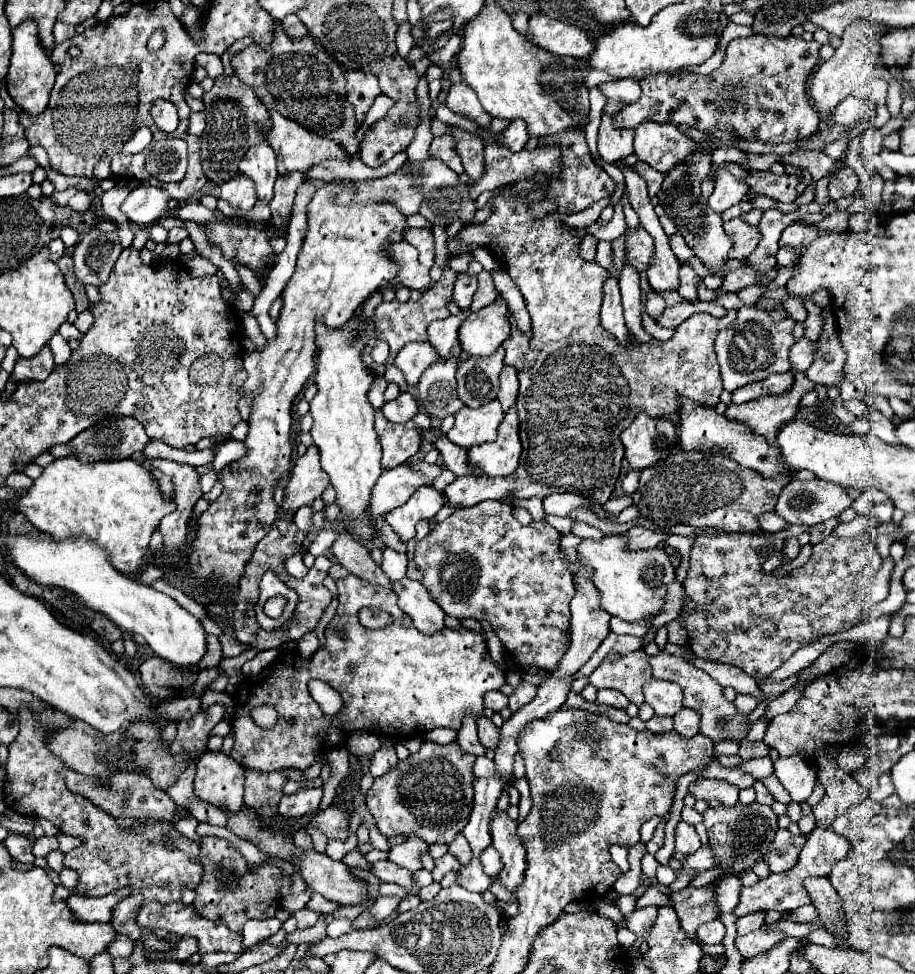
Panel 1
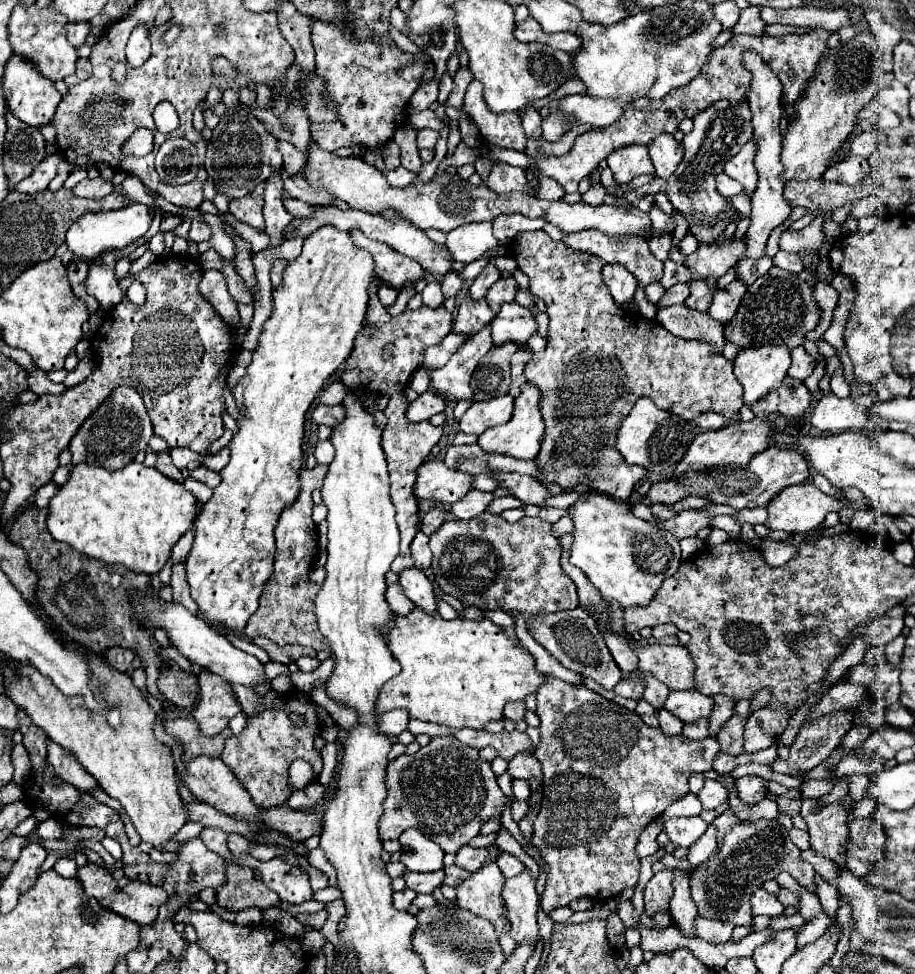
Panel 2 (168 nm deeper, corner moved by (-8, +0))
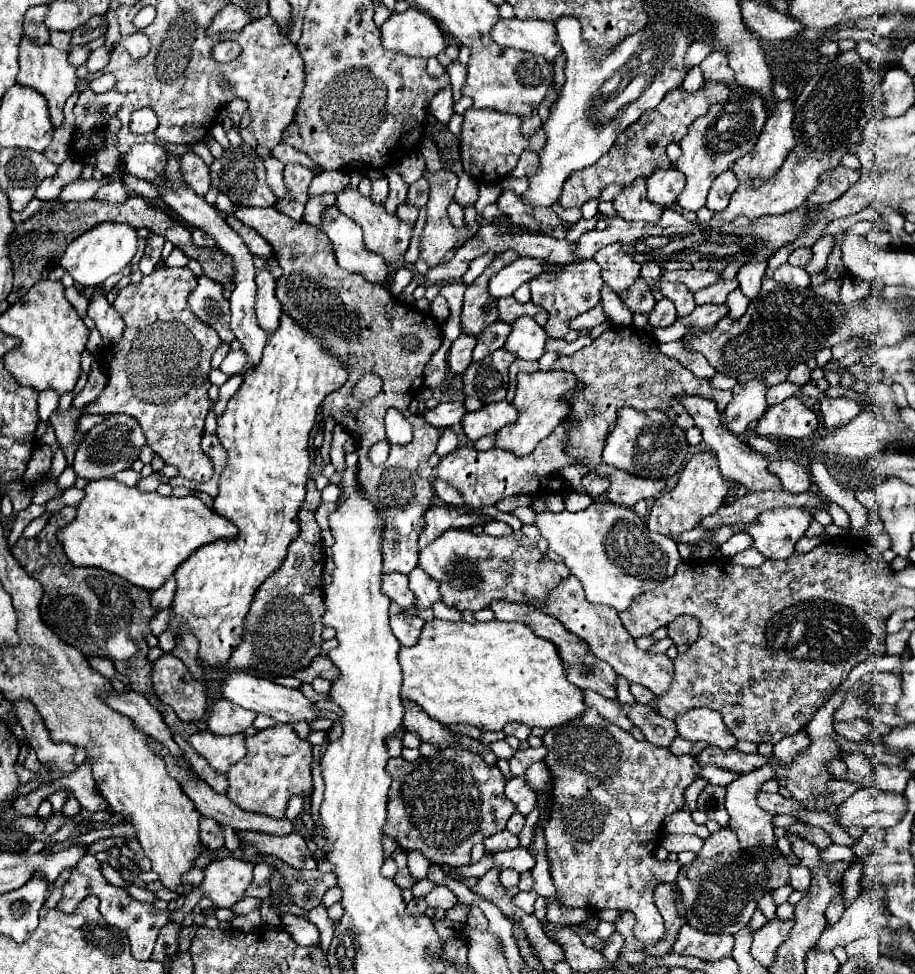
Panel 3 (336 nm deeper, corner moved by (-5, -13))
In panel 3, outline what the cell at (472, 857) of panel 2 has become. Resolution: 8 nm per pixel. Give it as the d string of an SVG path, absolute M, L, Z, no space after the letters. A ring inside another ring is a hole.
M511 849L511 851L501 851L501 853L495 853L491 855L493 859L493 867L499 867L499 869L515 869L519 873L523 871L529 871L535 863L533 855L529 855L527 849Z

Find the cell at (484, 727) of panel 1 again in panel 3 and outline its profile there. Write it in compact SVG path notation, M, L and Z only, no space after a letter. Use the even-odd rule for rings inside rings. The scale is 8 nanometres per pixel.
M529 747L529 749L525 749L525 751L519 749L519 751L509 759L509 763L511 763L511 773L513 773L513 775L523 775L523 771L525 771L527 767L531 767L531 765L537 763L537 761L543 761L545 755L547 755L545 747L539 747L539 749Z

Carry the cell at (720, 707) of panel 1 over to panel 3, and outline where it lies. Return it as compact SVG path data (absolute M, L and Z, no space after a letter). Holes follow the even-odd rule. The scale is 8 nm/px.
M573 575L569 579L565 579L551 593L549 603L545 607L541 607L541 611L543 613L549 613L555 619L559 619L571 633L575 633L577 637L581 637L583 641L587 641L589 647L591 647L591 651L599 659L607 661L615 669L615 673L625 675L629 679L629 683L639 683L639 685L651 689L657 697L665 695L665 691L669 691L669 687L673 683L673 677L675 677L673 661L665 653L649 655L647 651L637 649L633 637L625 631L619 615L611 607L597 605L597 603L589 603L585 599L585 593L583 593L581 583Z

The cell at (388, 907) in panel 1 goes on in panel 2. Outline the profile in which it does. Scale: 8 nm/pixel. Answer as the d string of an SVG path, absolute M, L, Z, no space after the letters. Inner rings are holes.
M406 888L406 890L400 890L400 892L394 892L394 906L398 910L408 910L408 906L412 904L412 900L416 898L416 892Z

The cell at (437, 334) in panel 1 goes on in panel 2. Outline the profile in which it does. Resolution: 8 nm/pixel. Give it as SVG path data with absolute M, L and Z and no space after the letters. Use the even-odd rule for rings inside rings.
M466 294L458 306L456 318L454 318L454 332L462 332L466 336L472 336L480 332L496 314L490 310L490 306L482 300L472 300L470 294Z

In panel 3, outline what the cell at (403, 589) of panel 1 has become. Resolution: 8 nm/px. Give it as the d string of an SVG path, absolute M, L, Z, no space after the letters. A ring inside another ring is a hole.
M401 573L383 575L383 587L381 587L381 591L391 601L395 601L401 609L409 609L417 601L417 599L413 599L413 591L409 591L409 587L407 587L407 575L401 575Z

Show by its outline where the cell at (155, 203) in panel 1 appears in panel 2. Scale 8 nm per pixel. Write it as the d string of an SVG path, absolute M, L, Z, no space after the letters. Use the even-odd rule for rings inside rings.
M128 204L120 210L106 210L106 212L86 212L66 232L66 244L74 256L82 260L94 260L102 252L122 250L128 244L142 238L148 232L150 222L152 222L150 208L144 204Z

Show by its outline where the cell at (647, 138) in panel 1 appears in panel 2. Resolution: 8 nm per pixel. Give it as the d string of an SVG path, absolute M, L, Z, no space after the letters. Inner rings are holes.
M662 134L648 148L650 148L652 164L656 168L656 176L658 178L672 176L684 154L682 144L678 144L672 134Z

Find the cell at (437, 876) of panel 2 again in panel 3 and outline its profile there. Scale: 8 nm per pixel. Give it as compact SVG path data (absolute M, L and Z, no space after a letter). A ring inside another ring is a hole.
M433 887L433 891L425 895L425 901L429 907L443 907L447 911L457 903L457 897L447 887Z

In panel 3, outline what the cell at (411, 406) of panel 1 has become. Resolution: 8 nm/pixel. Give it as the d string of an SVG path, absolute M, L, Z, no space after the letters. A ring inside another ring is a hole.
M455 399L455 401L439 403L435 409L427 409L421 417L425 423L433 427L447 427L447 425L457 425L465 413L467 411L463 407L463 399Z

